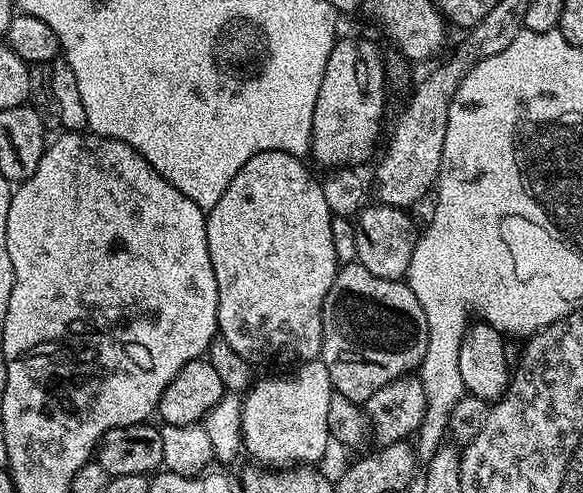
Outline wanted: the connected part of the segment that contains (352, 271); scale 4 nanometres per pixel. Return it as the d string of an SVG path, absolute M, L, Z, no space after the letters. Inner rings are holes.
M358 262L343 265L337 271L330 286L330 294L326 294L326 302L322 306L320 317L322 350L319 359L323 360L330 374L333 389L351 400L366 402L370 394L382 390L382 386L415 373L426 354L428 345L426 314L422 314L422 306L418 298L414 298L414 290L408 287L404 280L378 278L378 274L370 274L370 270L366 270L366 266Z

